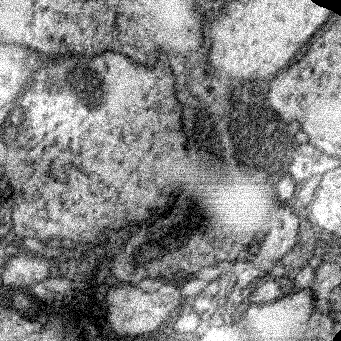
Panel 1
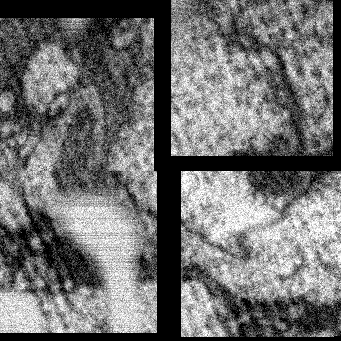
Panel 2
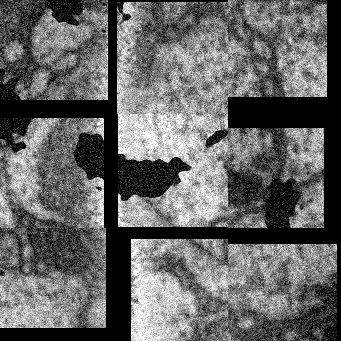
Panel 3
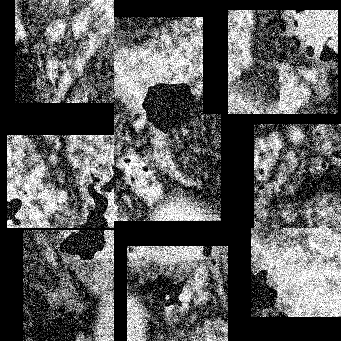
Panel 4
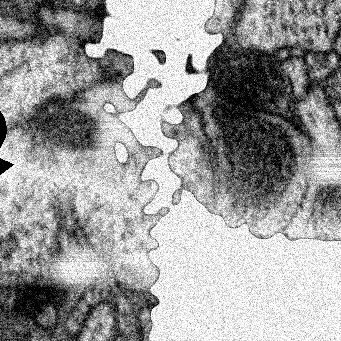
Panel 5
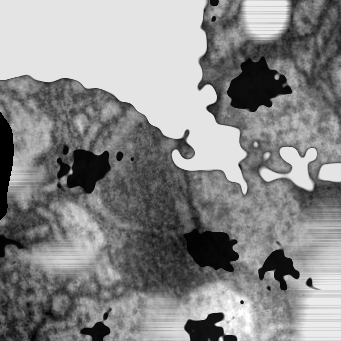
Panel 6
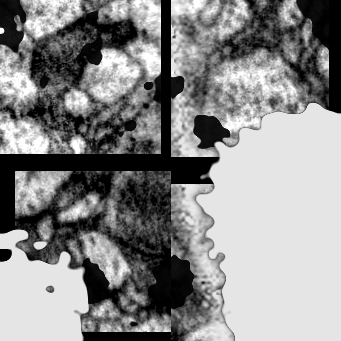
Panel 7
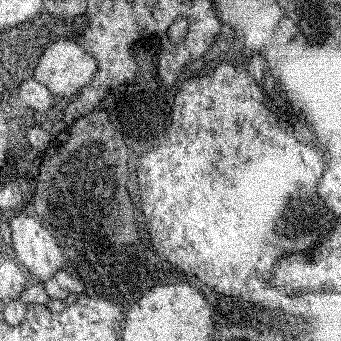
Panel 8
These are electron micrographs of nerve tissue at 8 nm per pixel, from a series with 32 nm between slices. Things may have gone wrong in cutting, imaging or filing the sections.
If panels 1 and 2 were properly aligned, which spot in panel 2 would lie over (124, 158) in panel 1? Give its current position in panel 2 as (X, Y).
(175, 142)

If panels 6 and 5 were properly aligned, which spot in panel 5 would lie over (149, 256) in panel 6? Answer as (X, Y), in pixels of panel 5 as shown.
(252, 87)

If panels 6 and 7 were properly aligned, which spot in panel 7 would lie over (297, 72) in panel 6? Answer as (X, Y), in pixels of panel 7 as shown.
(283, 63)

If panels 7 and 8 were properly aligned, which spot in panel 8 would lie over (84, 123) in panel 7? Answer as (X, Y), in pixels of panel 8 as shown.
(41, 115)

